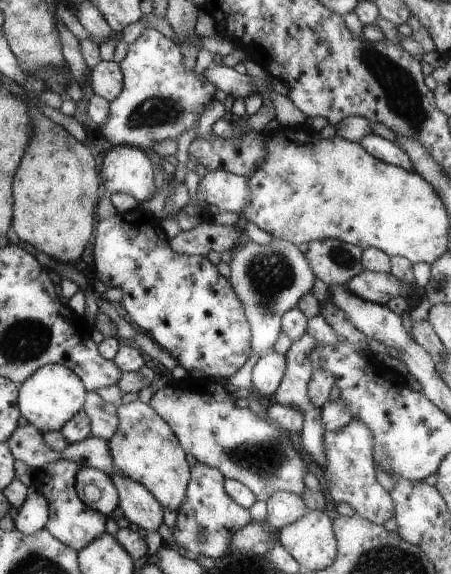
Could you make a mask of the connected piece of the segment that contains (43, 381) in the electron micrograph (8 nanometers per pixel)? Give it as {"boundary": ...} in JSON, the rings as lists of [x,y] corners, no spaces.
{"boundary":[[[48,364],[37,369],[21,383],[17,397],[18,409],[21,416],[40,434],[45,434],[61,430],[67,421],[82,410],[87,392],[83,381],[73,371],[60,364]]]}

